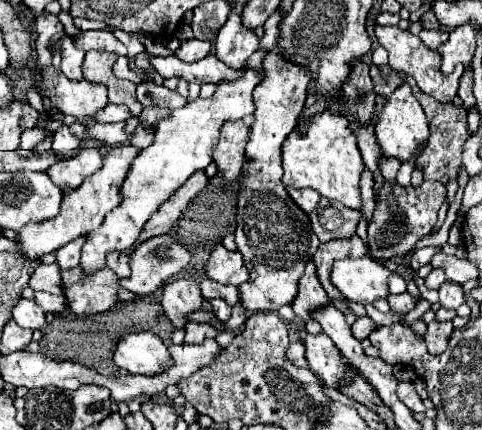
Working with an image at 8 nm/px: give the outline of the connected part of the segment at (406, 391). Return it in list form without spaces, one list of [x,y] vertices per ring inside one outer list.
[[[400,382],[398,384],[398,398],[412,410],[412,412],[424,412],[424,404],[420,400],[420,396],[414,390],[412,382]]]

